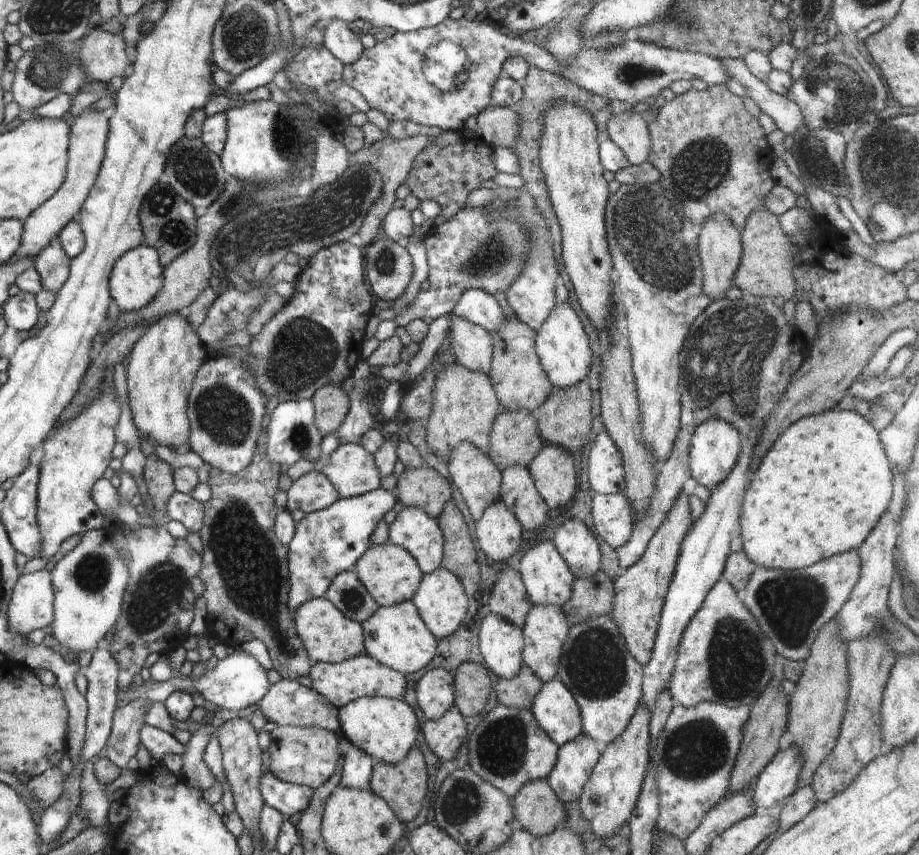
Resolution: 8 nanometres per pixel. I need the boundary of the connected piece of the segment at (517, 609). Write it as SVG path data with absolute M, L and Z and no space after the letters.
M512 567L500 570L488 600L490 613L502 616L522 629L532 605L520 571Z

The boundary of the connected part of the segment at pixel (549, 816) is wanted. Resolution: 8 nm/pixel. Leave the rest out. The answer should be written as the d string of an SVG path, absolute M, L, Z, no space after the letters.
M547 779L523 784L512 805L515 825L532 836L548 837L566 820L566 806L558 800Z

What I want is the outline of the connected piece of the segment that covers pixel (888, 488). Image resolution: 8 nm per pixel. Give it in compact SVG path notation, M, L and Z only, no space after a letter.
M837 407L834 409L820 412L812 416L801 418L794 424L791 424L780 436L776 442L766 452L766 456L762 458L754 476L750 479L748 488L746 489L740 513L740 538L743 546L742 551L746 554L746 558L757 567L782 570L800 570L808 566L830 558L831 556L848 552L848 550L857 550L857 548L866 540L868 534L880 520L880 516L887 512L888 503L892 498L892 471L890 470L890 462L886 457L884 445L879 437L879 432L866 420L863 416L852 411L843 411Z

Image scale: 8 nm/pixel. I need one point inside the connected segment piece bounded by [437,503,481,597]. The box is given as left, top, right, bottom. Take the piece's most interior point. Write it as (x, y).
(460, 558)

